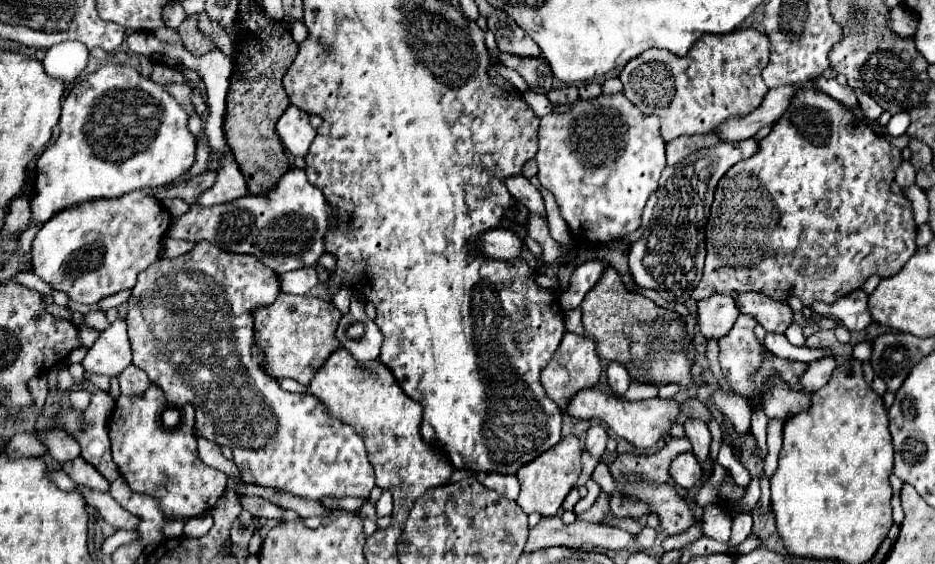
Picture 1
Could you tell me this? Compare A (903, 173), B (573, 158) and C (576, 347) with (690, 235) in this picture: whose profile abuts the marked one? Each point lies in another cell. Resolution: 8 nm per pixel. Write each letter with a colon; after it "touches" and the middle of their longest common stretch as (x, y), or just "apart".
A: apart
B: touches (660, 177)
C: apart

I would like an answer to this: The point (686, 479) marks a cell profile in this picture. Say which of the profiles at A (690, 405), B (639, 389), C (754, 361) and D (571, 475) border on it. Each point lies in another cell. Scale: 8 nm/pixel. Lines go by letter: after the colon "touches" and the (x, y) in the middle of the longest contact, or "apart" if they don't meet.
A: apart
B: apart
C: apart
D: apart

